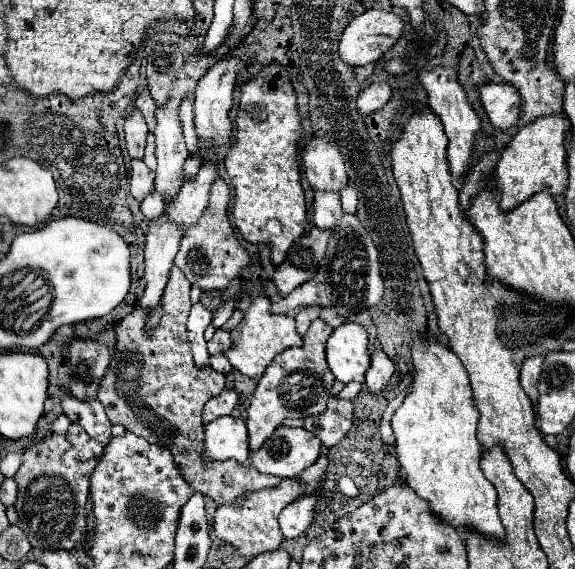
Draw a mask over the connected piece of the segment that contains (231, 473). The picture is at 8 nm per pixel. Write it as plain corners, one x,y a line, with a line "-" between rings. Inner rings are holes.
174,266
170,270
170,280
168,280
166,294
164,294
164,314
162,314
158,328
154,330
154,334
148,336
144,332
144,318
142,318
142,314
138,314
138,310
128,314
116,328
118,344
116,344
116,352
114,352
114,358
110,364
110,372
106,372
106,376
102,378
102,384
98,390
98,400
104,404
106,414
112,424
122,424
126,430
134,432
136,436
146,438
150,444
158,444
158,446
170,450
170,454
174,454
174,460
178,462
178,466
182,470
182,476
192,484
194,490
214,498
216,504
234,502
246,490
262,490
262,488
276,486
280,482
280,478
262,474
262,472
254,470
252,466
242,466
240,462
234,462
234,460
222,460
222,462
220,460
210,460
210,462
204,460
202,410
204,410
204,404
210,398
218,396
226,386
224,386
224,374
214,372
210,366
202,368
202,370
194,366
190,342
188,342
188,334
186,334
186,320
188,320
190,308
192,308
190,282
186,282
184,274

